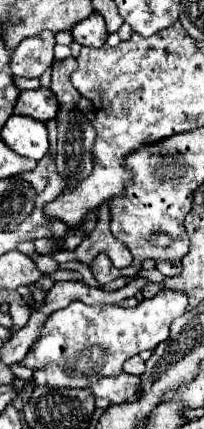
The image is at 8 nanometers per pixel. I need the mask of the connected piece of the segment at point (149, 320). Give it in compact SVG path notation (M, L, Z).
M161 287L155 297L143 299L129 309L117 305L91 307L81 301L73 301L49 317L41 339L37 339L21 363L35 369L33 379L37 385L89 387L95 379L117 377L129 357L145 349L153 351L159 343L163 343L169 337L171 323L187 311L187 305L187 293L169 287Z

